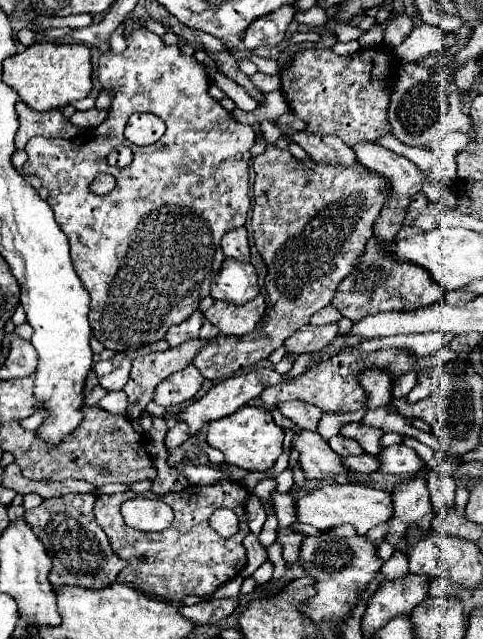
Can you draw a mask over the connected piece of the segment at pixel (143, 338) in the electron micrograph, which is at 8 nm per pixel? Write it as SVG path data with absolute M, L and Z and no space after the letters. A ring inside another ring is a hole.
M137 28L133 30L133 34L129 36L127 40L127 48L125 52L121 54L113 54L111 50L103 52L101 58L99 58L99 82L103 88L113 88L115 90L115 98L113 98L113 104L111 104L111 114L109 118L99 124L97 128L93 130L85 130L83 134L75 136L75 138L69 138L69 140L49 140L49 138L31 138L31 142L27 142L27 154L29 154L29 160L25 162L23 166L23 172L25 174L37 174L41 180L43 180L43 186L49 190L49 198L47 198L47 204L51 206L53 214L55 214L55 220L59 224L59 228L67 234L69 238L69 244L71 244L71 260L73 260L73 266L77 270L77 276L81 278L83 282L83 288L89 292L91 296L91 310L89 310L89 322L91 322L91 332L93 336L109 350L115 350L115 352L135 352L139 350L139 346L145 346L145 344L151 344L151 342L157 342L157 340L163 340L167 330L175 324L181 324L183 320L187 320L187 316L191 316L197 306L199 306L199 300L209 296L209 286L213 282L213 278L219 274L219 268L225 260L223 252L221 252L221 238L225 232L229 232L231 228L239 228L245 224L247 220L247 210L249 210L249 158L251 158L251 152L249 148L253 146L255 142L255 130L253 126L243 126L239 122L235 122L229 112L217 102L213 100L209 94L207 94L207 88L209 88L209 76L205 72L205 66L201 66L193 56L183 56L181 50L177 46L165 46L161 42L161 38L153 32L149 32L147 28ZM133 112L151 112L155 116L159 116L165 126L167 126L167 132L161 140L157 140L155 144L147 146L147 148L141 148L141 146L135 146L131 144L125 136L123 136L123 130L125 130L125 122L129 118L129 114ZM117 146L129 146L133 152L135 152L135 160L129 168L111 168L107 166L105 158L107 154L117 148ZM97 174L113 174L117 178L117 186L113 188L113 192L109 192L107 196L95 196L89 192L89 184L93 182L93 178Z

